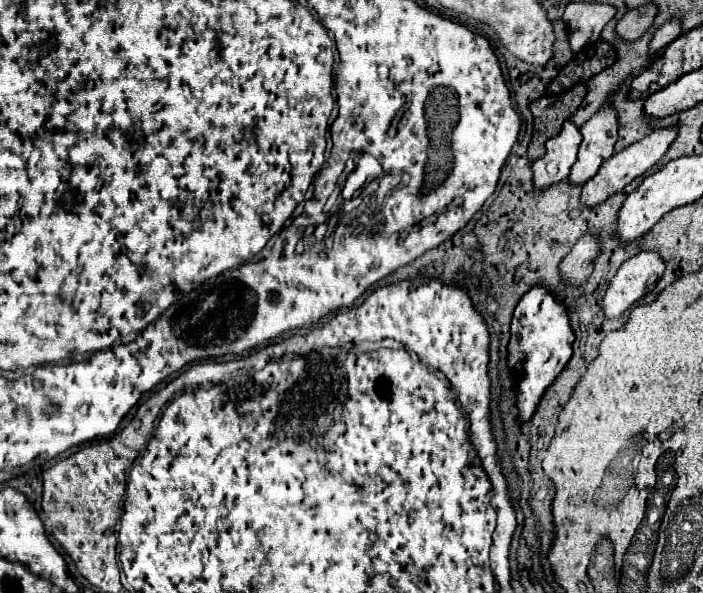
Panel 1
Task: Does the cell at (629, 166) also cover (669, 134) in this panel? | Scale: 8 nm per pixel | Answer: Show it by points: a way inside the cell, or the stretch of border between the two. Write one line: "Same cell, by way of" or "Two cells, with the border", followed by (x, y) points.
Same cell, by way of (644, 149)

